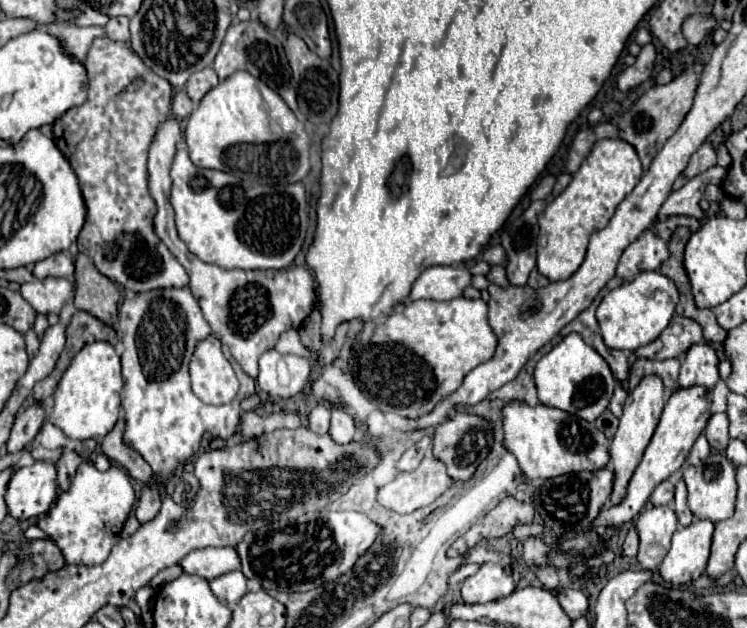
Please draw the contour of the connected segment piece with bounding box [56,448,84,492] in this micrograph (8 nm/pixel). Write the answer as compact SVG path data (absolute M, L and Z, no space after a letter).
M70 448L64 450L62 458L60 458L58 464L56 464L56 468L58 468L58 486L60 486L62 492L66 492L66 490L70 488L70 482L72 482L74 474L76 474L76 468L78 468L82 462L84 462L84 460L82 460L74 450L70 450Z

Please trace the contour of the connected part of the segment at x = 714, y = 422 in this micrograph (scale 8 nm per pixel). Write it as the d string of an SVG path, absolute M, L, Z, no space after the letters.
M714 414L708 420L706 426L706 438L714 452L724 452L728 446L728 416L726 414Z

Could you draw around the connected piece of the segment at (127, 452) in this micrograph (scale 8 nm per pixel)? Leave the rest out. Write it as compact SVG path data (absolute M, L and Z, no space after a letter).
M120 416L120 420L116 422L114 430L108 432L100 444L102 448L102 454L108 456L110 460L122 464L130 476L142 484L148 484L148 480L152 480L152 468L150 464L130 446L124 442L124 426L126 426L126 420L124 416Z

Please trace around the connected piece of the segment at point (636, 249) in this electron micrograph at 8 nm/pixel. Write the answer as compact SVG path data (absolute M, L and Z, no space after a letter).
M648 228L642 232L642 236L636 242L632 242L624 250L624 254L618 262L616 274L622 280L632 280L634 276L638 276L644 270L658 270L660 264L664 260L668 260L668 256L670 256L670 252L668 252L666 242Z

